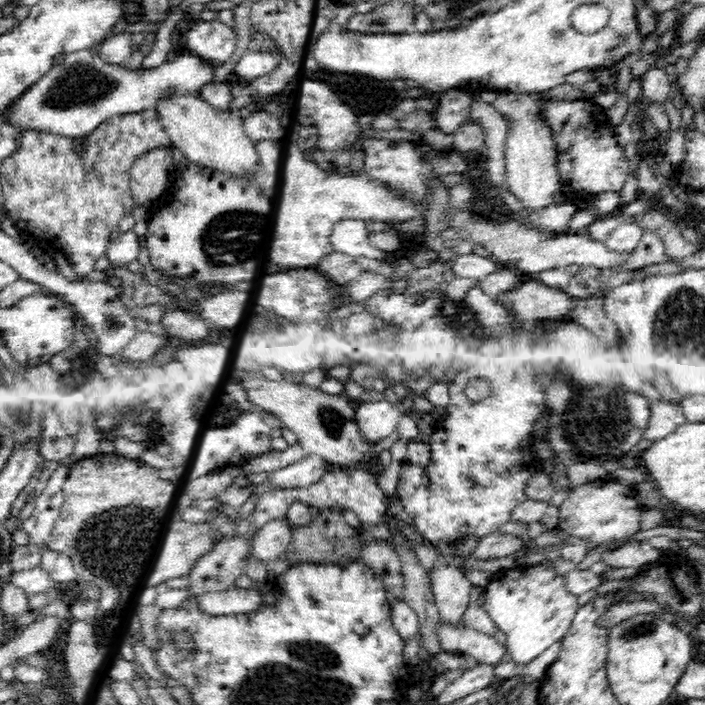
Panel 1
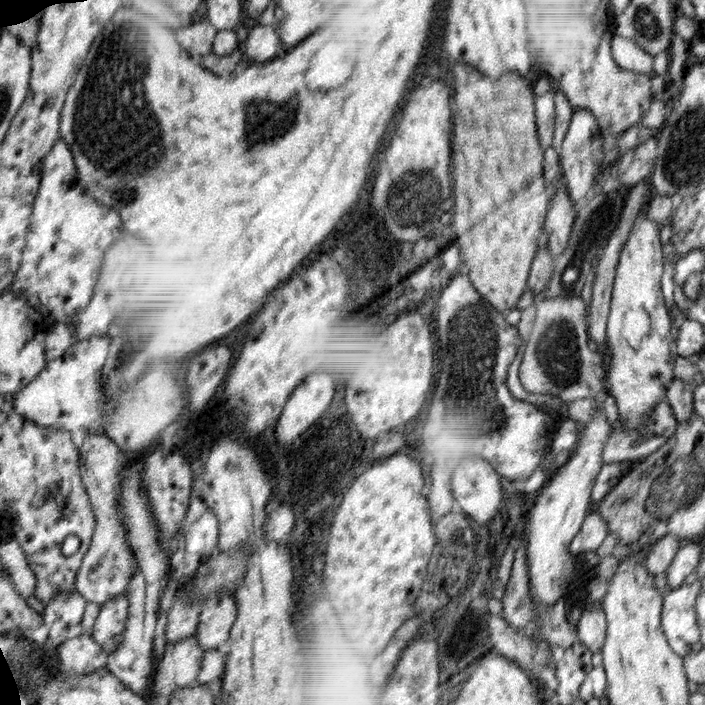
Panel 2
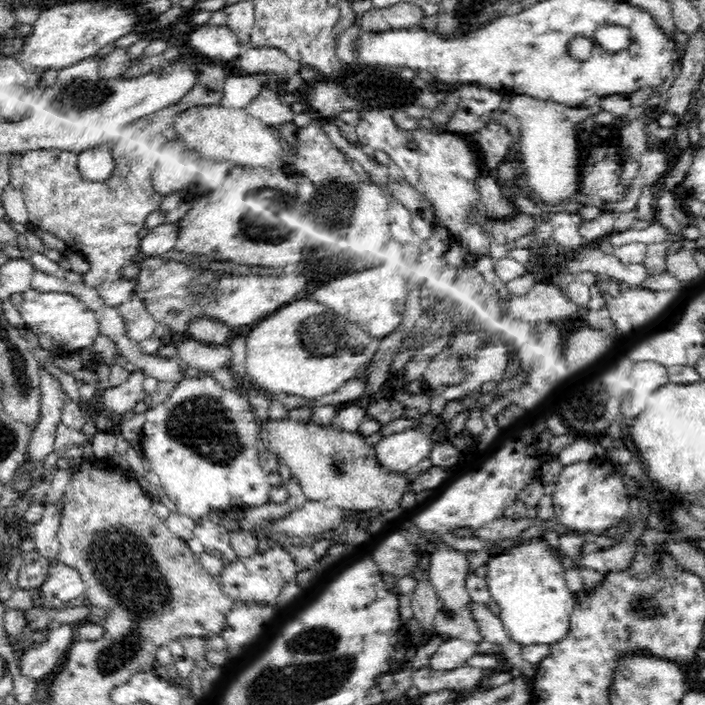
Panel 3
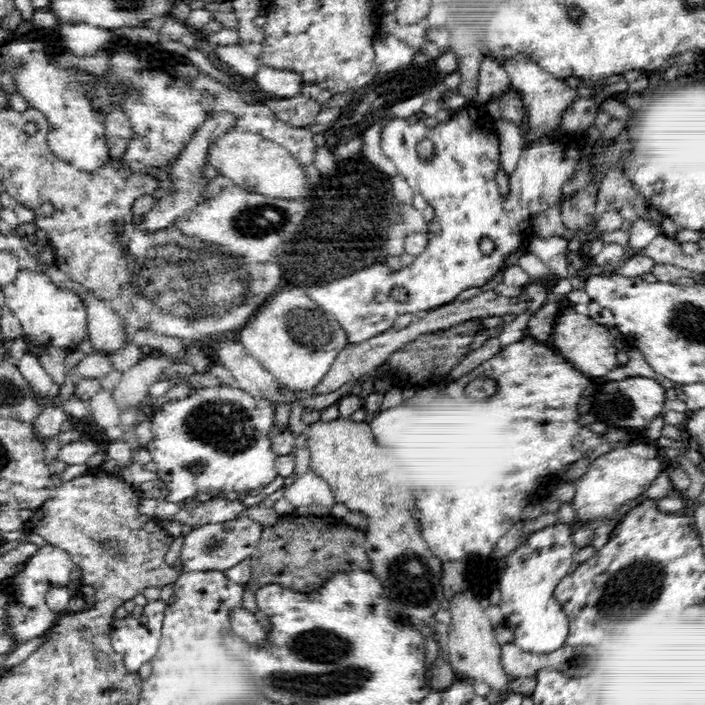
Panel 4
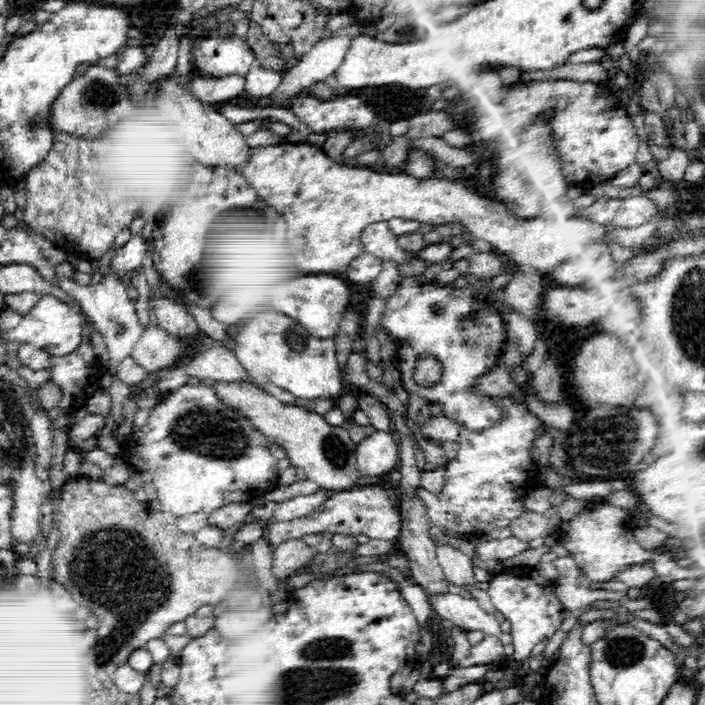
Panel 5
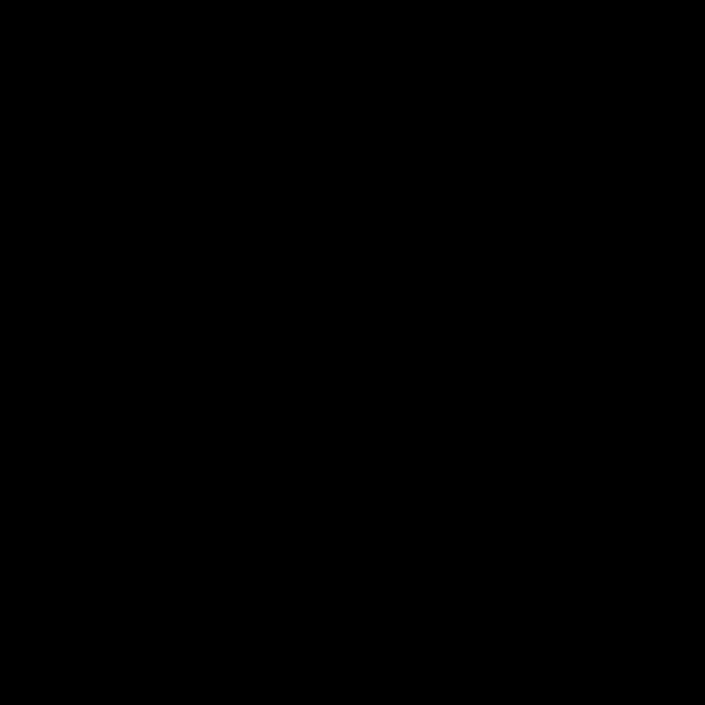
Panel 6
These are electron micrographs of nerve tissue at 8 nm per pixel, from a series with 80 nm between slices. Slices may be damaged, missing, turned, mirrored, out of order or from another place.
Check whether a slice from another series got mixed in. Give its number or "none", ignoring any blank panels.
2

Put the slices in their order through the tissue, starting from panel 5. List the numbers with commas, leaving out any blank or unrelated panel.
5, 1, 3, 4

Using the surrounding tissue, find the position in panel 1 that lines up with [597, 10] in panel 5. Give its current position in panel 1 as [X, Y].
[591, 27]

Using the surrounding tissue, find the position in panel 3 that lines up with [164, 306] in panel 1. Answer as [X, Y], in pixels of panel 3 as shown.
[188, 299]

